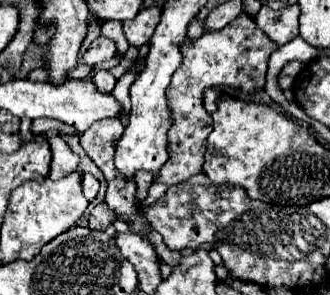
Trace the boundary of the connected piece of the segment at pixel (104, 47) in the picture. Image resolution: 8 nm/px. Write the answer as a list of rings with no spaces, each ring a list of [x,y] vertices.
[[[98,37],[98,39],[88,47],[88,51],[84,53],[82,61],[84,61],[86,65],[90,65],[90,67],[96,67],[98,63],[112,59],[114,55],[116,55],[116,45],[114,45],[114,41],[112,41],[112,39],[106,39],[106,37]]]

